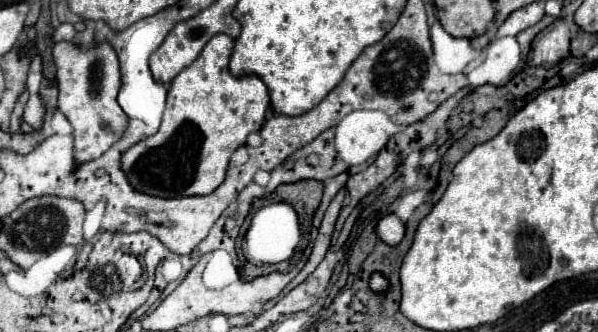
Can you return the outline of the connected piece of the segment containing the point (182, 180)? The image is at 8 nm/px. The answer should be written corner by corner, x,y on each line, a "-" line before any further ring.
217,34
205,44
199,58
189,68
181,70
171,82
171,88
167,94
167,108
165,108
165,116
159,132
149,138
143,138
143,142
137,142
123,154
121,158
123,172
127,174
127,180
135,190
151,196
161,196
161,198
211,194
225,180
225,170
231,154
239,146
245,146
245,140
251,132
261,130
265,122
265,112
271,106
269,92
259,76
249,74
249,76
237,78
229,72
233,42
235,40
231,36

